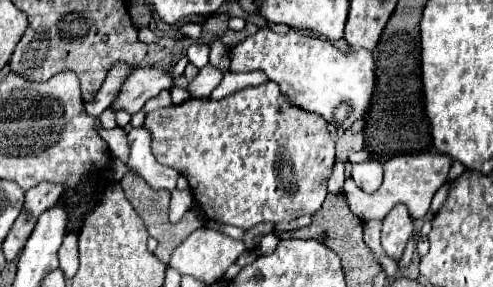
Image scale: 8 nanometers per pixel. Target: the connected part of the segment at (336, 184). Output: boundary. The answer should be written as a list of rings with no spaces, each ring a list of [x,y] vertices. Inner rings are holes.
[[[343,162],[334,163],[333,174],[329,178],[329,194],[341,194],[343,192],[343,182],[345,182],[345,174],[343,174]]]

